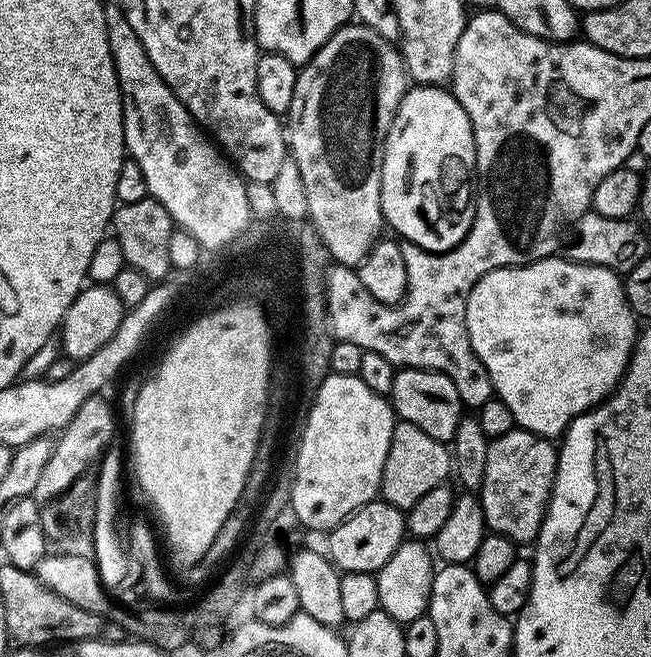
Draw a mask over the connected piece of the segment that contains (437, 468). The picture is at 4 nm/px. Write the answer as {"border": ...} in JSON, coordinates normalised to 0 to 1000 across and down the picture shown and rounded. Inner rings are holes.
{"border":[[[610,638],[605,661],[599,667],[599,685],[593,691],[593,703],[587,709],[582,753],[607,773],[625,776],[642,764],[667,740],[684,735],[696,723],[696,689],[684,671],[661,667],[650,654],[642,654],[636,642]]]}

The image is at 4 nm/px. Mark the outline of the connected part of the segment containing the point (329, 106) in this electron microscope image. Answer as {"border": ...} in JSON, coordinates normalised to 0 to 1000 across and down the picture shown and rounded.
{"border":[[[536,33],[525,38],[519,47],[505,58],[498,68],[487,76],[482,88],[465,99],[455,111],[455,129],[452,131],[452,149],[445,154],[445,167],[439,174],[439,218],[445,227],[445,242],[458,253],[458,265],[464,268],[464,283],[470,283],[470,314],[473,315],[472,333],[482,349],[492,370],[501,374],[502,388],[518,403],[545,409],[562,393],[562,387],[571,379],[585,358],[584,346],[591,346],[593,336],[587,320],[587,240],[590,239],[590,218],[596,209],[599,192],[605,186],[605,174],[618,155],[622,140],[630,132],[630,117],[624,108],[622,93],[616,84],[616,75],[607,65],[587,52],[575,52],[561,37]]]}

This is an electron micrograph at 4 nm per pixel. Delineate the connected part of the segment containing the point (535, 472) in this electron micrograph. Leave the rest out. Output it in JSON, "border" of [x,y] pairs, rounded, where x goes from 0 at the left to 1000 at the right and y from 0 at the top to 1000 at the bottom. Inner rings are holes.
{"border":[[[791,650],[751,674],[745,726],[734,750],[751,811],[783,819],[796,831],[822,823],[848,755],[856,693],[856,677],[843,665],[810,658],[806,651]]]}

